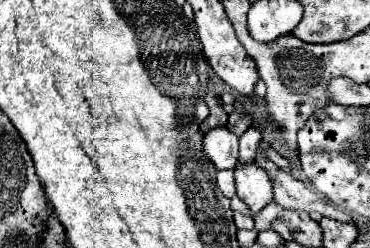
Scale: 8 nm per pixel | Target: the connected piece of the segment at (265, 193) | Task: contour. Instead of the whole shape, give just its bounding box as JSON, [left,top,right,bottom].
[235,164,273,214]

